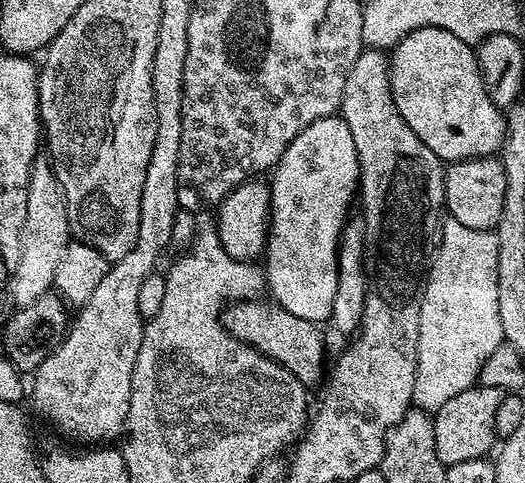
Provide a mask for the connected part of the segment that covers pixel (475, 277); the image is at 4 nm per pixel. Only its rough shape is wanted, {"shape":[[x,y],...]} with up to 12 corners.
{"shape":[[441,222],[413,404],[444,407],[504,343],[497,232]]}

